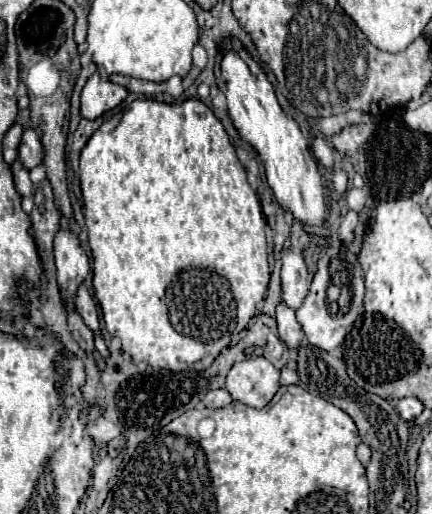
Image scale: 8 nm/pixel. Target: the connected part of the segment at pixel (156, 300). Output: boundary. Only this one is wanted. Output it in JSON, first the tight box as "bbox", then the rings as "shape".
{"bbox":[80,97,270,371],"shape":[[[196,97],[184,99],[180,103],[136,99],[130,103],[128,109],[104,121],[84,145],[80,153],[80,185],[84,197],[84,219],[88,227],[88,247],[94,261],[94,295],[102,307],[102,317],[108,333],[120,339],[122,351],[128,353],[136,363],[144,361],[150,367],[160,367],[168,371],[206,369],[218,357],[218,353],[230,345],[230,339],[238,335],[254,317],[256,303],[264,299],[270,281],[266,221],[256,191],[248,185],[244,167],[238,161],[220,119],[214,117],[212,109]]]}

